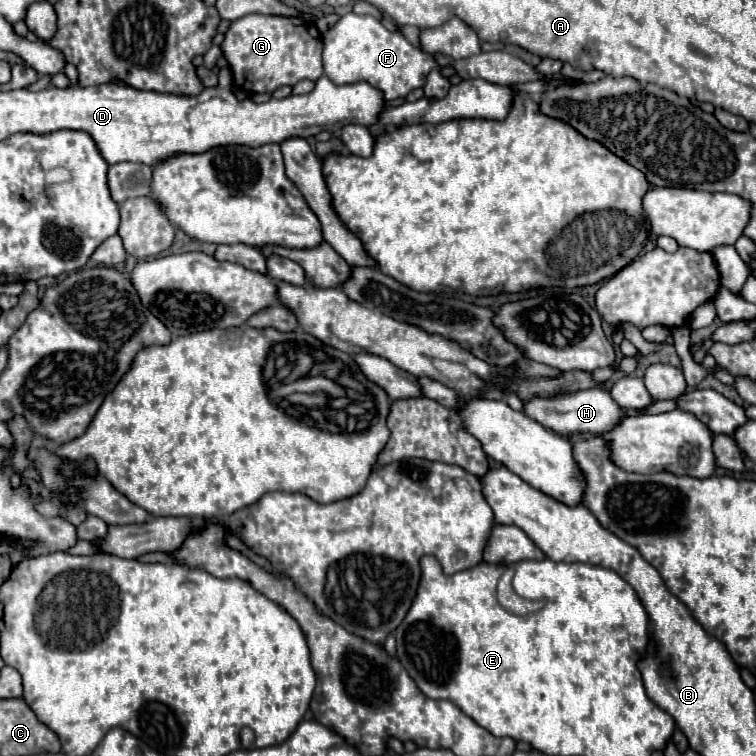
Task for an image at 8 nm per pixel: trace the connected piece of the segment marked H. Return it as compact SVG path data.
M592 388L592 390L580 390L572 394L556 394L552 398L532 398L524 402L524 414L540 422L542 426L550 428L556 434L572 436L572 434L598 434L598 432L610 432L618 420L622 420L624 410L614 404L612 396L606 390Z

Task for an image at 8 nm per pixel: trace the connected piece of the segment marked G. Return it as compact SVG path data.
M248 14L230 24L220 48L230 64L234 84L250 94L274 92L280 86L294 86L304 78L318 80L324 74L322 34L310 20Z

